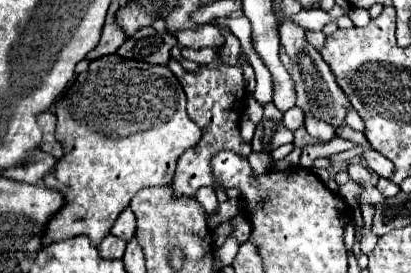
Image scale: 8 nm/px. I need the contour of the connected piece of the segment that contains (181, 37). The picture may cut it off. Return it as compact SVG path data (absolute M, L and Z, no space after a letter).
M208 24L199 25L192 30L178 31L175 34L177 45L170 51L171 57L178 60L181 65L190 72L197 72L199 64L189 63L181 56L181 48L188 47L201 49L205 47L219 48L225 43L225 39L217 26Z

